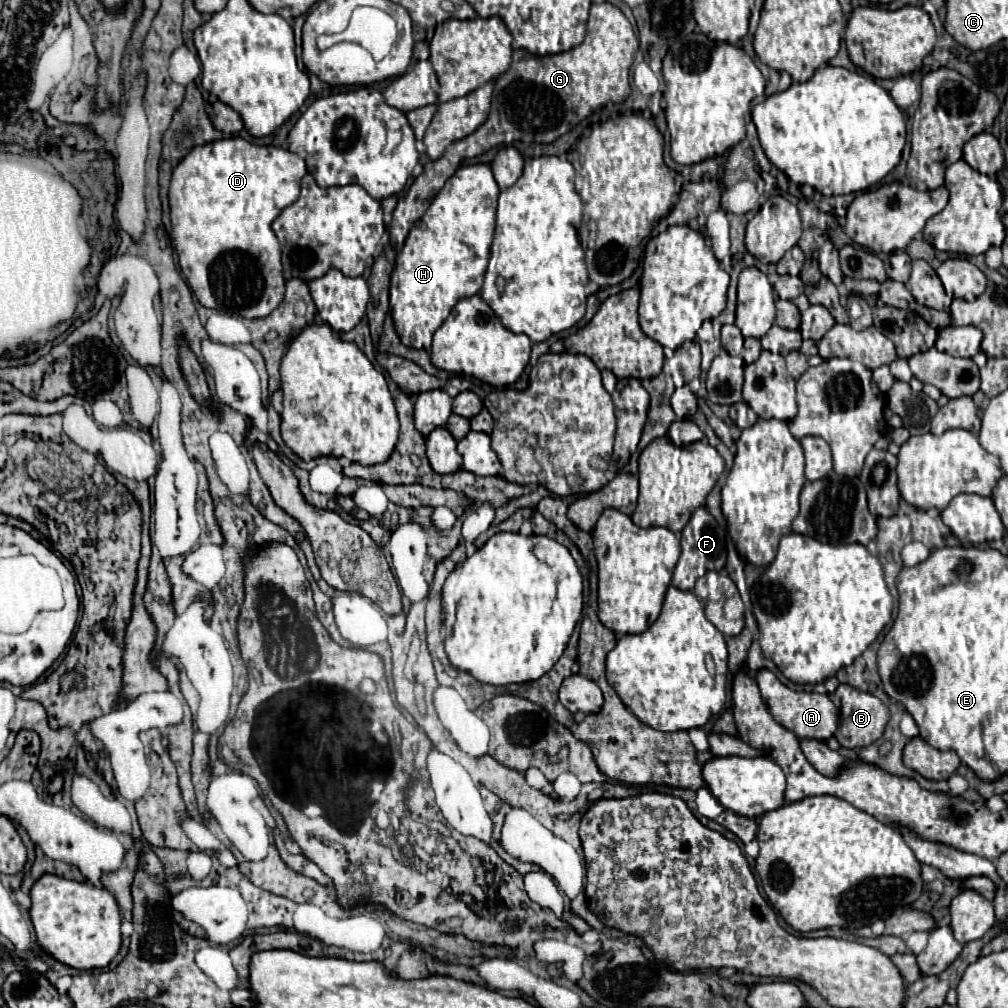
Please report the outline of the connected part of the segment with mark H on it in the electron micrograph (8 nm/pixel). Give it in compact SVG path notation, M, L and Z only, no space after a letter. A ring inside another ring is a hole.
M488 164L460 166L410 230L390 282L392 318L402 344L430 350L434 332L456 302L480 292L490 260L498 194L500 188Z

